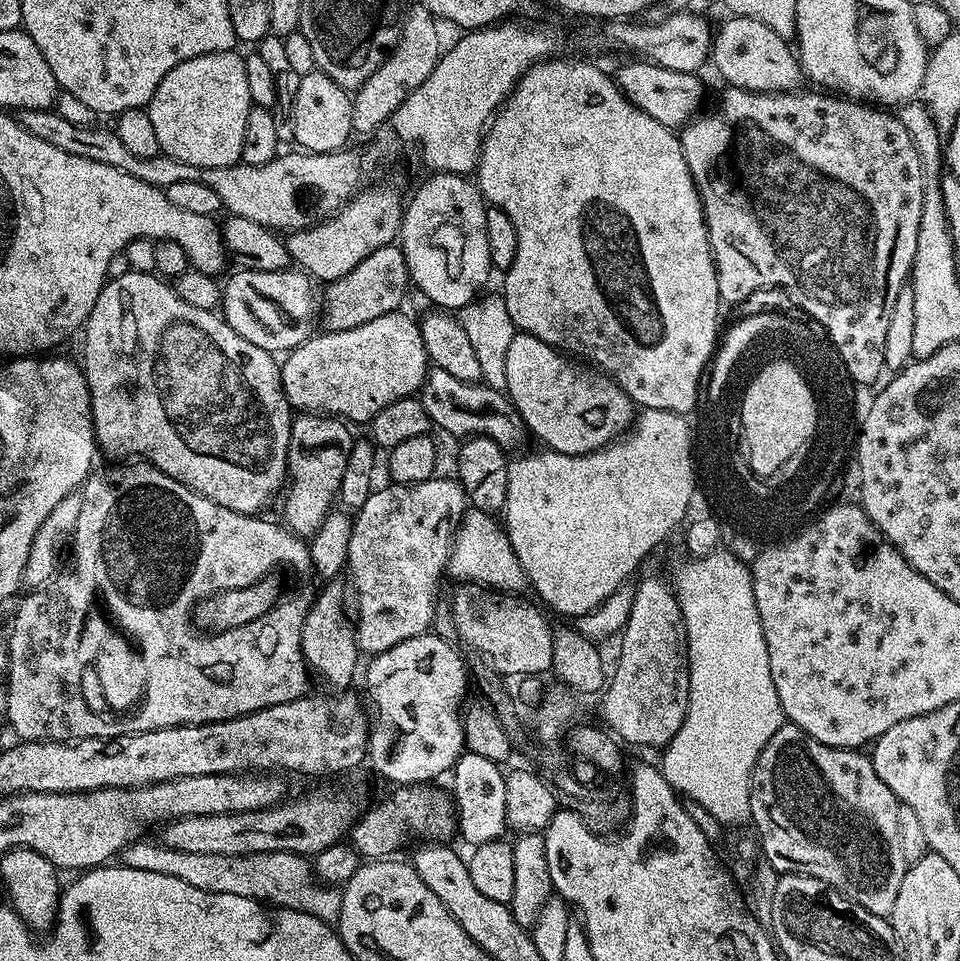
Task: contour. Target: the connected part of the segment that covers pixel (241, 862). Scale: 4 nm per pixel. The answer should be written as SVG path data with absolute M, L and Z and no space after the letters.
M136 841L123 849L120 860L125 867L170 874L172 877L181 878L190 886L210 893L238 894L239 897L250 897L273 907L308 913L326 924L334 926L339 923L341 891L319 886L314 879L313 863L296 852L249 852L244 856L194 854L176 851L158 842L152 844L146 841Z

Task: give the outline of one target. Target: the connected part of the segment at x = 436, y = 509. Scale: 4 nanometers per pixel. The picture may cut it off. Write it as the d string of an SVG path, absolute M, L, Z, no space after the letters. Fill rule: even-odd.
M433 478L417 484L392 482L389 488L377 487L370 498L366 498L366 506L355 513L348 543L346 576L351 591L356 591L354 629L356 645L361 653L385 652L390 650L390 646L398 646L398 642L406 642L406 638L425 635L431 629L428 627L436 616L436 591L440 588L440 575L445 575L458 525L470 504L468 493L458 479L440 479Z

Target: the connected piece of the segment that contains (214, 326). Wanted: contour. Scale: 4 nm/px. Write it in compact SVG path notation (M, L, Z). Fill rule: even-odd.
M124 270L121 276L113 275L105 283L98 294L98 302L94 302L94 310L90 310L88 322L82 329L84 336L84 360L82 367L88 382L88 393L92 403L92 425L96 431L96 443L101 453L109 452L112 456L120 456L129 452L129 457L146 458L147 463L161 468L167 476L180 480L194 492L200 492L216 504L235 512L256 514L272 500L272 495L281 491L288 475L288 443L294 419L293 409L284 397L284 387L280 381L281 365L271 352L254 346L254 342L246 342L228 325L223 315L215 311L207 312L198 306L190 306L177 294L175 287L167 279L151 272L133 272Z

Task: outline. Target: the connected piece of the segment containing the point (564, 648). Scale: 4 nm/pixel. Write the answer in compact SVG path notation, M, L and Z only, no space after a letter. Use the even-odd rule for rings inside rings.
M627 587L620 588L610 598L603 600L592 612L587 612L579 617L580 633L568 628L557 627L553 631L553 662L550 669L551 675L565 680L570 687L580 690L584 694L597 695L601 693L608 680L608 672L604 670L604 660L597 646L585 636L591 632L613 632L619 634L624 631L628 621L628 611L632 605L633 593Z

